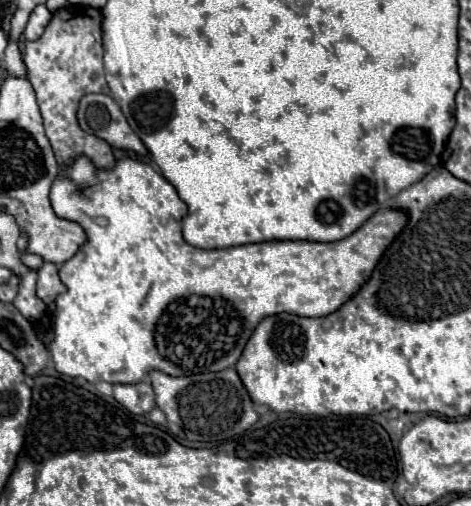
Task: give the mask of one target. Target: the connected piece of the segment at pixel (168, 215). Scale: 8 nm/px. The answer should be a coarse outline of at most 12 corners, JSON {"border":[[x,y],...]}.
{"border":[[149,163],[63,165],[53,365],[223,371],[337,311],[405,227],[201,251]]}

